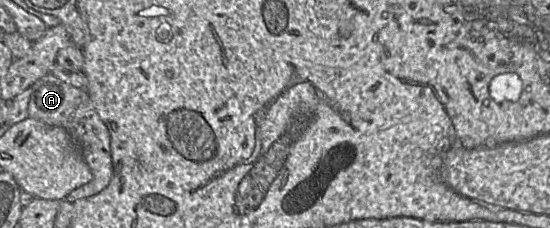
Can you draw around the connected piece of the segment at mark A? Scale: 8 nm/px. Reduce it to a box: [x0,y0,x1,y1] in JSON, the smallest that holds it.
[27,72,113,203]

